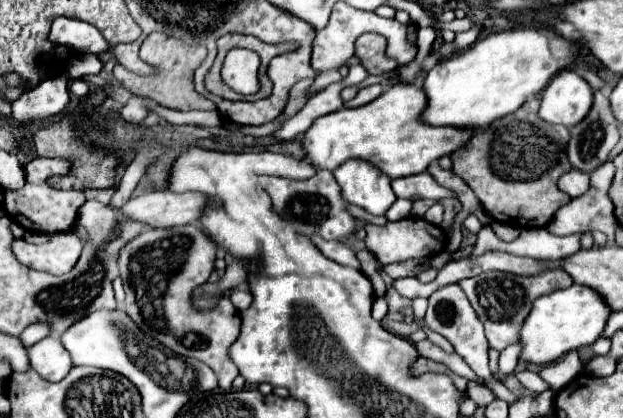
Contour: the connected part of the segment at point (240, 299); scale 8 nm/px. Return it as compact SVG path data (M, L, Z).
M233 290L233 292L229 292L229 298L231 298L231 302L237 306L237 310L249 308L249 304L251 304L251 300L253 300L253 296L251 296L249 290Z

